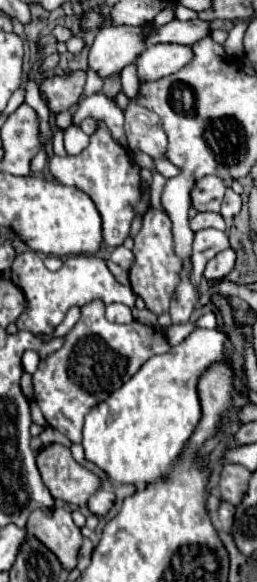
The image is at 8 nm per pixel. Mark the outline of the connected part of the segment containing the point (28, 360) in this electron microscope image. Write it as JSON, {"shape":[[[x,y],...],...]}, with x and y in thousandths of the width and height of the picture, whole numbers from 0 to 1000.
{"shape":[[[101,603],[93,613],[86,613],[86,627],[93,627],[93,637],[101,641],[132,641],[148,634],[148,624],[156,624],[156,613],[132,607],[132,603]]]}

